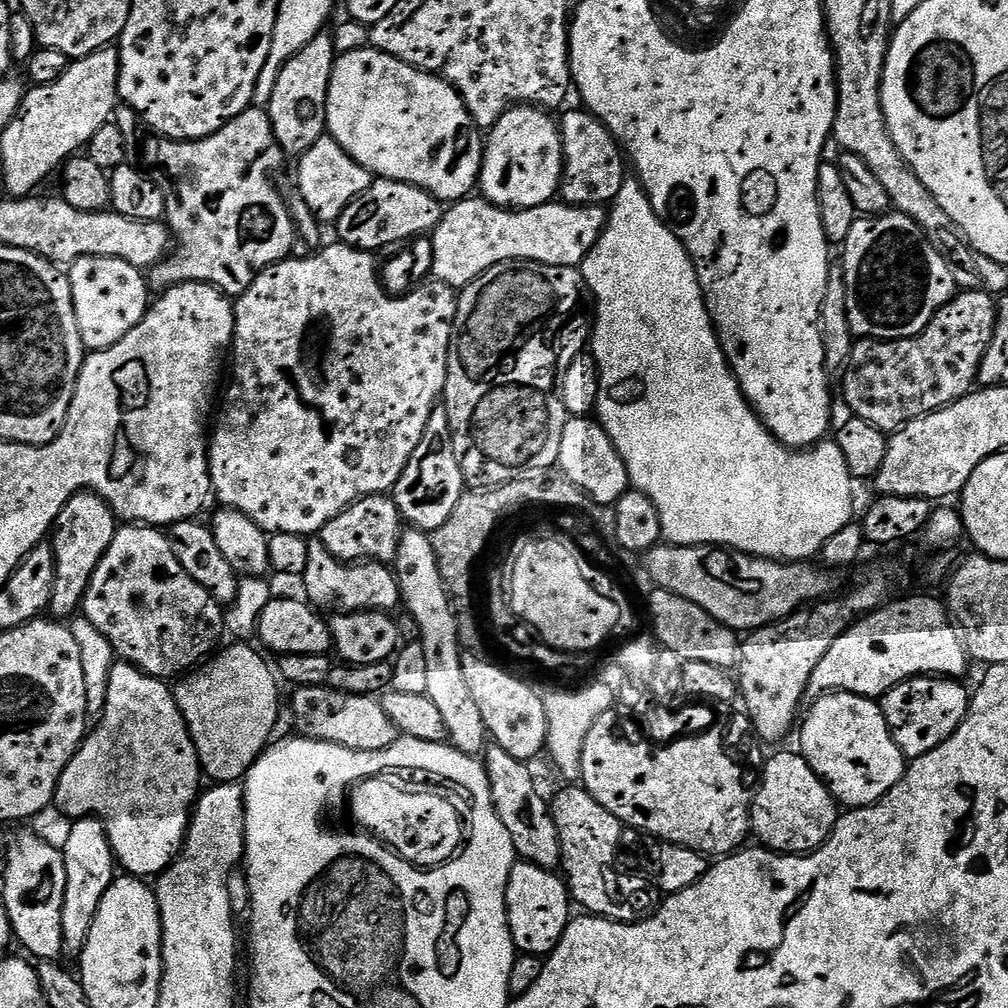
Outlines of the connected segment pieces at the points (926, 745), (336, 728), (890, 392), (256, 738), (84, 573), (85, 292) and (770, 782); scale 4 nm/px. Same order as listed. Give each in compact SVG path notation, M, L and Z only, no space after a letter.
M921 676L915 680L906 680L879 697L878 703L894 742L909 761L922 758L922 754L930 754L930 750L942 746L942 742L946 742L946 738L950 738L968 717L970 692L960 683L956 678Z
M323 684L297 687L292 696L292 712L301 733L309 738L319 738L346 746L355 752L377 752L394 746L402 734L394 726L390 714L376 696L346 694Z
M961 291L918 335L905 340L869 340L860 338L852 345L852 353L843 369L844 400L853 417L870 422L884 433L891 434L923 416L929 416L973 391L982 358L994 338L998 300L991 292Z
M232 642L225 652L217 651L203 666L185 675L174 688L176 704L196 744L203 775L207 779L209 776L212 782L236 782L247 777L252 763L273 739L272 731L280 716L277 673L272 673L267 662L248 647L252 646Z
M79 492L69 498L66 506L62 506L54 525L54 535L50 540L52 548L56 551L56 578L50 605L53 617L72 618L81 611L84 595L90 586L90 578L98 562L102 562L114 542L117 527L118 517L108 505L108 501L92 492Z
M97 256L78 258L70 265L67 278L72 287L74 312L85 349L100 352L103 348L114 346L122 338L126 338L126 334L130 334L130 330L134 330L134 326L138 326L148 313L149 281L145 273L130 266L130 262Z
M799 751L780 752L762 768L752 798L752 832L763 847L785 854L807 854L821 848L835 830L838 801Z

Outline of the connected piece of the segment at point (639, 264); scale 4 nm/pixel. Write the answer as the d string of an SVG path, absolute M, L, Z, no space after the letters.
M625 179L622 190L618 190L615 201L608 212L608 226L604 229L604 233L598 238L596 245L589 250L587 258L584 259L582 271L584 274L584 280L588 283L589 290L592 291L592 298L594 301L594 327L590 337L590 354L593 358L595 358L596 365L600 371L600 397L596 399L594 412L598 417L599 423L603 424L604 429L608 431L608 436L614 442L614 446L618 450L618 454L622 458L622 462L626 465L626 467L628 467L628 474L631 483L635 485L639 491L648 493L649 498L654 502L656 513L660 516L660 531L665 541L671 542L676 546L681 544L699 544L701 546L723 546L725 548L735 548L738 552L749 552L752 556L764 556L768 560L778 560L781 562L808 562L820 553L822 549L824 549L824 544L826 542L830 542L830 538L834 538L834 534L838 534L838 530L842 530L842 526L853 523L852 484L854 485L854 477L852 475L852 471L850 471L850 469L846 466L846 458L842 455L842 450L835 442L821 442L811 448L805 448L803 450L787 448L786 445L781 444L780 441L777 440L771 432L769 432L768 427L766 427L760 420L759 416L757 416L752 405L749 404L748 399L744 396L744 391L740 388L740 383L736 381L736 376L732 373L732 367L728 364L728 359L724 357L724 352L720 349L720 341L716 338L716 328L712 325L712 319L710 318L708 307L704 301L704 295L700 289L696 266L693 264L688 251L684 249L683 242L680 241L674 233L672 233L671 228L669 228L668 225L660 219L660 216L654 210L654 206L649 202L648 196L644 192L644 188L640 184L639 179Z

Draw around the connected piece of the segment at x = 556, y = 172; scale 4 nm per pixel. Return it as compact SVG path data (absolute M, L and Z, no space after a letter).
M513 106L504 112L486 136L484 164L480 168L478 181L479 191L484 191L481 192L483 199L497 204L499 208L537 208L557 199L563 178L564 143L560 137L557 117L539 106Z

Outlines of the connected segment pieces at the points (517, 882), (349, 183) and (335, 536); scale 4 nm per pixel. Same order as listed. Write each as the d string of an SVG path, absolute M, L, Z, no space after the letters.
M517 862L512 867L506 890L506 906L510 934L516 943L517 953L544 958L558 946L573 915L574 904L567 883L556 875L555 871L527 862Z
M327 134L318 138L318 142L314 142L314 146L310 146L310 150L299 157L297 164L300 165L296 168L295 187L302 198L306 198L306 206L310 206L316 219L325 225L335 225L340 215L372 185L374 179L371 172L367 172L357 160L350 158L350 154L342 150L340 143Z
M381 494L378 496L364 496L346 509L342 514L338 514L338 518L334 518L330 522L326 522L326 526L318 533L318 539L325 544L332 556L338 561L343 562L361 562L361 561L395 561L400 546L400 538L402 535L402 517L400 515L400 507L396 505L395 499L391 495Z

